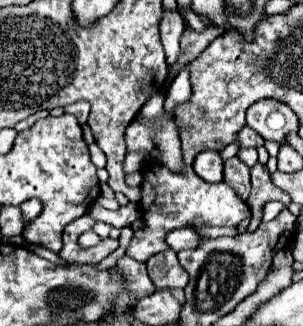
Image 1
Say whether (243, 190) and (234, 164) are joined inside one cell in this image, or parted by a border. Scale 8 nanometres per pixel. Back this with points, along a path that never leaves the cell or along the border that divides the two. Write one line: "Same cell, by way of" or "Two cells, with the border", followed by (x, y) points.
Same cell, by way of (245, 188), (244, 174)

